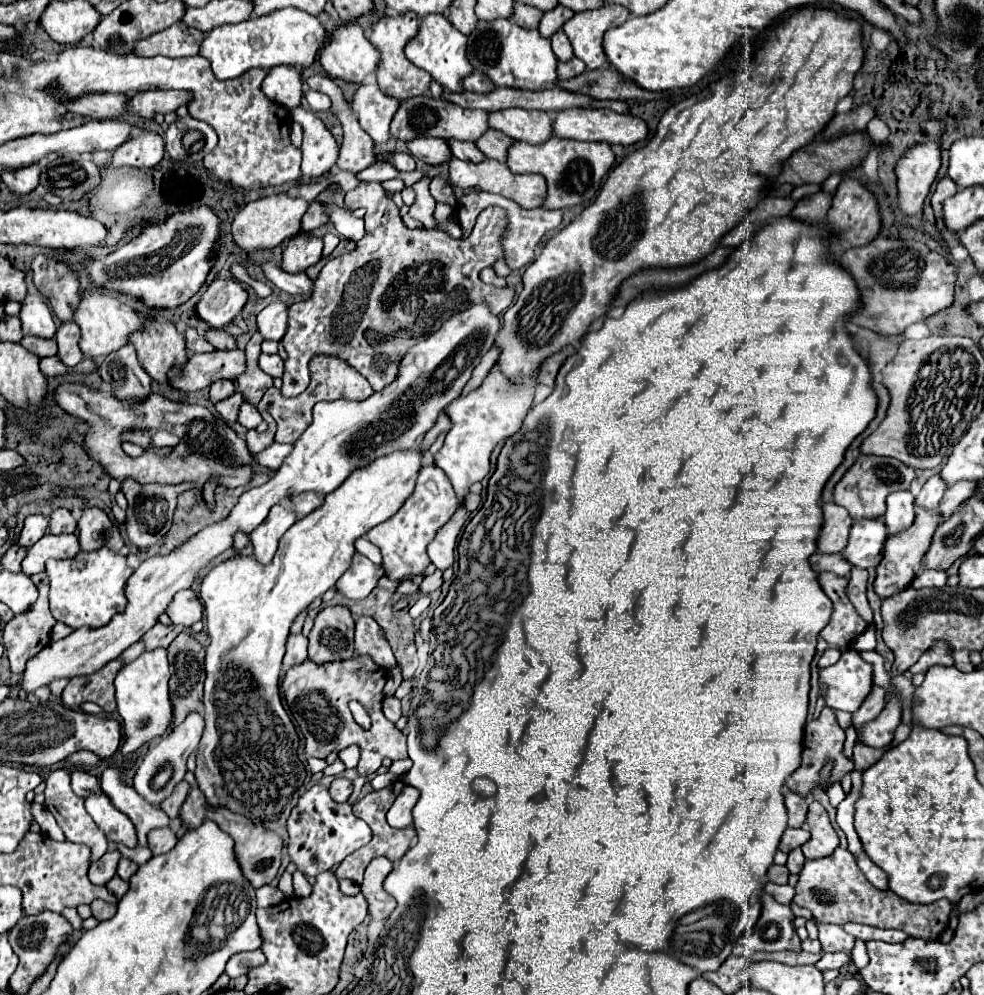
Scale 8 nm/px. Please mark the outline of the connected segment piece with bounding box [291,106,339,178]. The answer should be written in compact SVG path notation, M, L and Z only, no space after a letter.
M295 106L291 114L293 114L293 120L299 122L303 128L301 172L307 178L317 178L327 170L331 170L331 166L337 162L339 158L337 142L331 136L331 132L327 132L323 122L317 118L317 114L311 112L309 108Z

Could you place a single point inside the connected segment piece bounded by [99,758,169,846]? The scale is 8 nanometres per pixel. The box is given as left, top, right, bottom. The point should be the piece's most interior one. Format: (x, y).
(145, 817)

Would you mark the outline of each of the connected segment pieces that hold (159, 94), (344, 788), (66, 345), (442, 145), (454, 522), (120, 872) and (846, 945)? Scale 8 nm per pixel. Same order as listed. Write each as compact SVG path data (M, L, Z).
M145 90L129 96L129 112L137 112L143 118L153 118L157 112L175 112L187 104L191 94L179 90Z
M337 776L337 778L331 782L329 792L331 792L331 798L333 798L335 802L347 802L349 796L351 796L351 792L353 792L353 784L351 784L347 778Z
M59 322L55 338L59 344L59 352L57 352L59 360L71 368L79 364L83 358L79 350L79 326L75 326L75 322Z
M413 138L411 142L407 142L407 150L413 158L419 158L431 166L443 164L447 162L447 158L451 158L447 142L441 138Z
M461 506L455 512L455 518L451 518L451 522L447 522L447 526L443 526L443 530L437 532L435 540L429 544L429 558L435 564L435 568L439 570L447 570L449 566L453 566L455 560L455 546L457 546L457 536L463 530L463 526L467 524L471 512L465 510L465 506Z
M121 858L121 862L119 862L119 868L117 868L117 876L121 876L123 880L129 880L135 872L137 872L137 864L133 862L133 860L129 860L129 858Z
M817 922L817 930L819 930L819 942L823 946L825 952L851 952L855 938L851 938L851 934L847 934L843 930L843 926L835 926L835 924L823 924Z

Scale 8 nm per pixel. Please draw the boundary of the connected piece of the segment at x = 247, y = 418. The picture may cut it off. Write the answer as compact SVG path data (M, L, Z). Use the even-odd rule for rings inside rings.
M243 402L243 404L241 404L241 410L239 410L239 422L241 422L241 426L245 426L247 430L251 430L251 428L257 428L257 426L263 422L263 418L261 418L261 414L257 412L257 408L255 408L253 404Z

